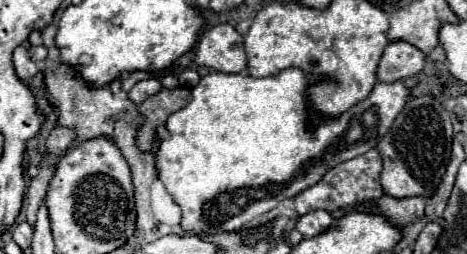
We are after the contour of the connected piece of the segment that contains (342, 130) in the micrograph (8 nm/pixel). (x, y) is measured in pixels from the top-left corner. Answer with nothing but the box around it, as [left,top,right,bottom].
[155,68,409,238]

